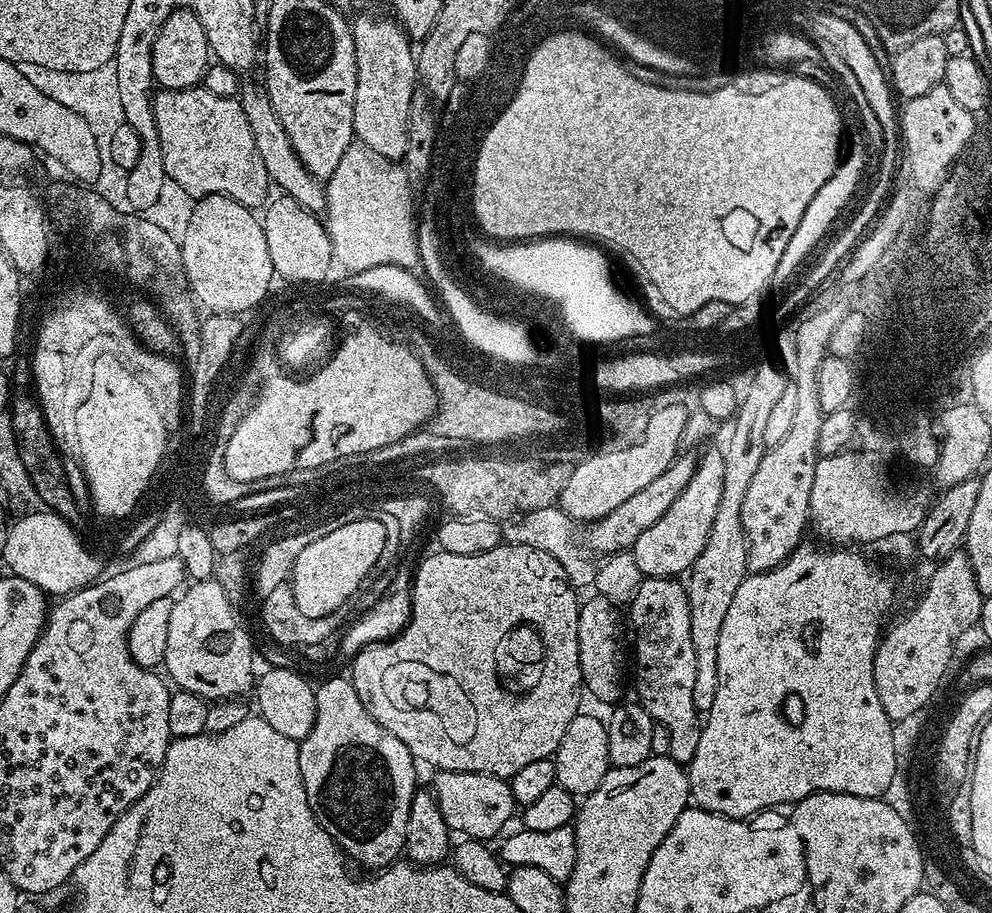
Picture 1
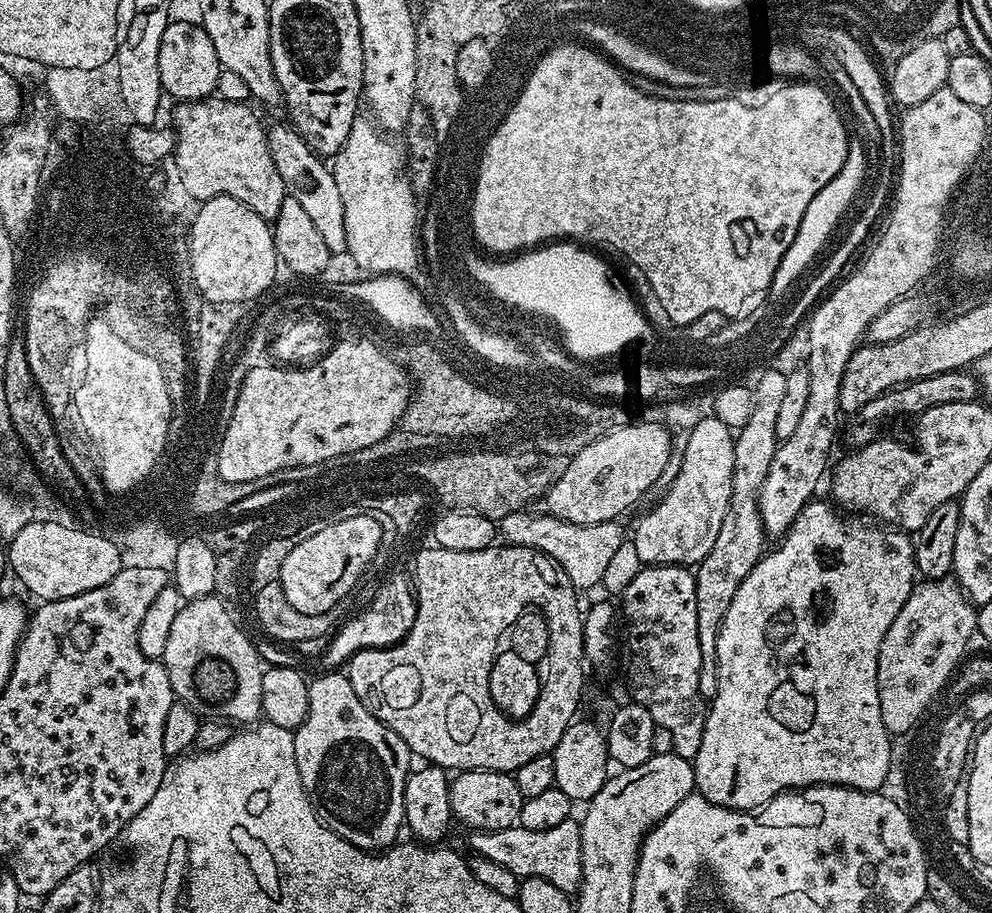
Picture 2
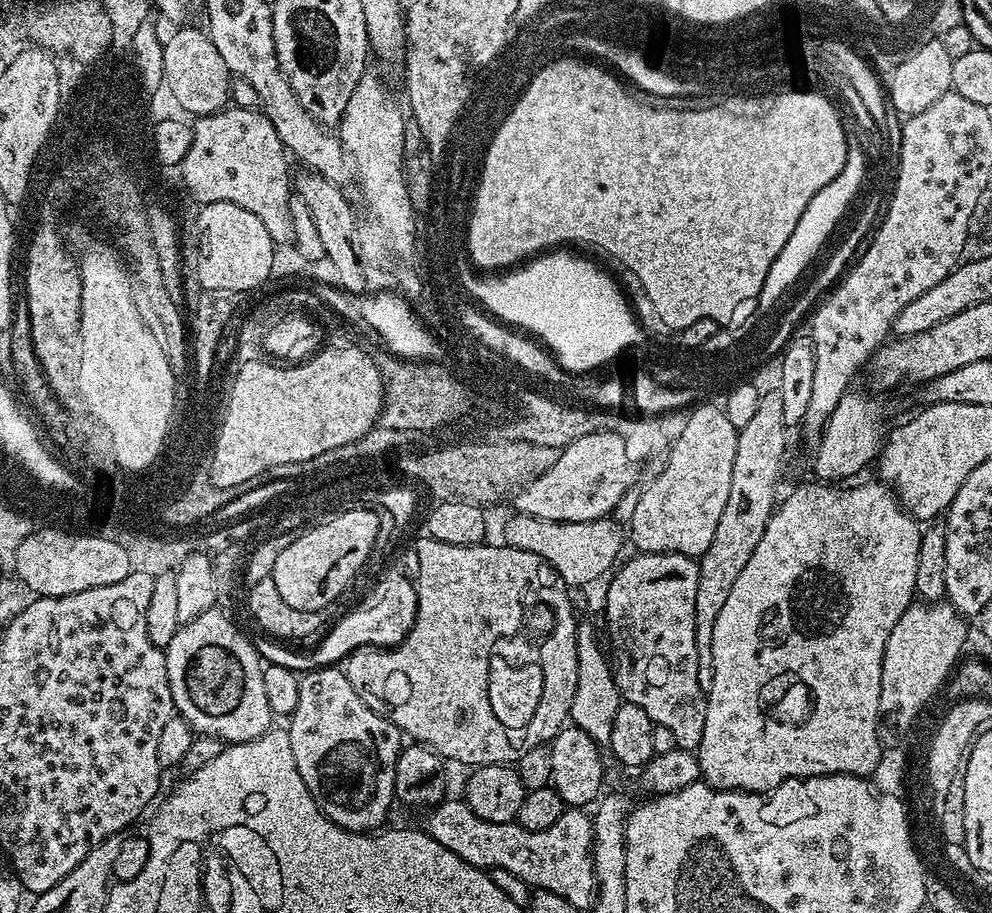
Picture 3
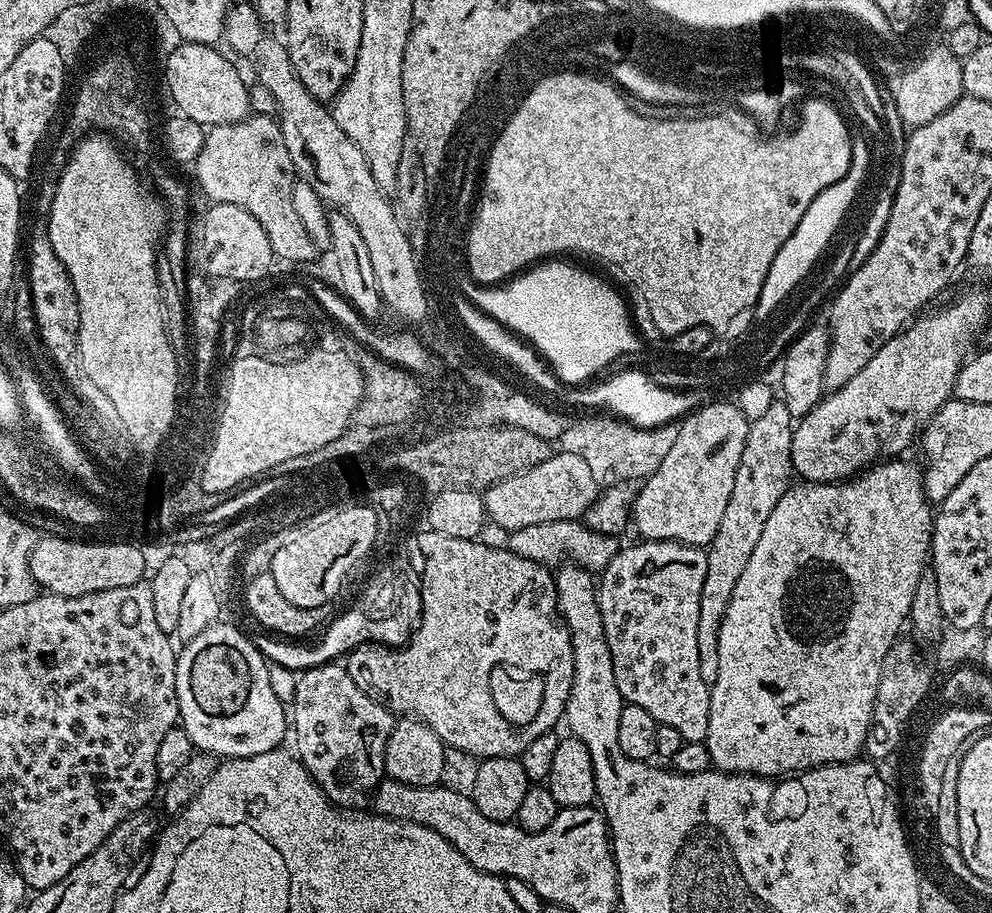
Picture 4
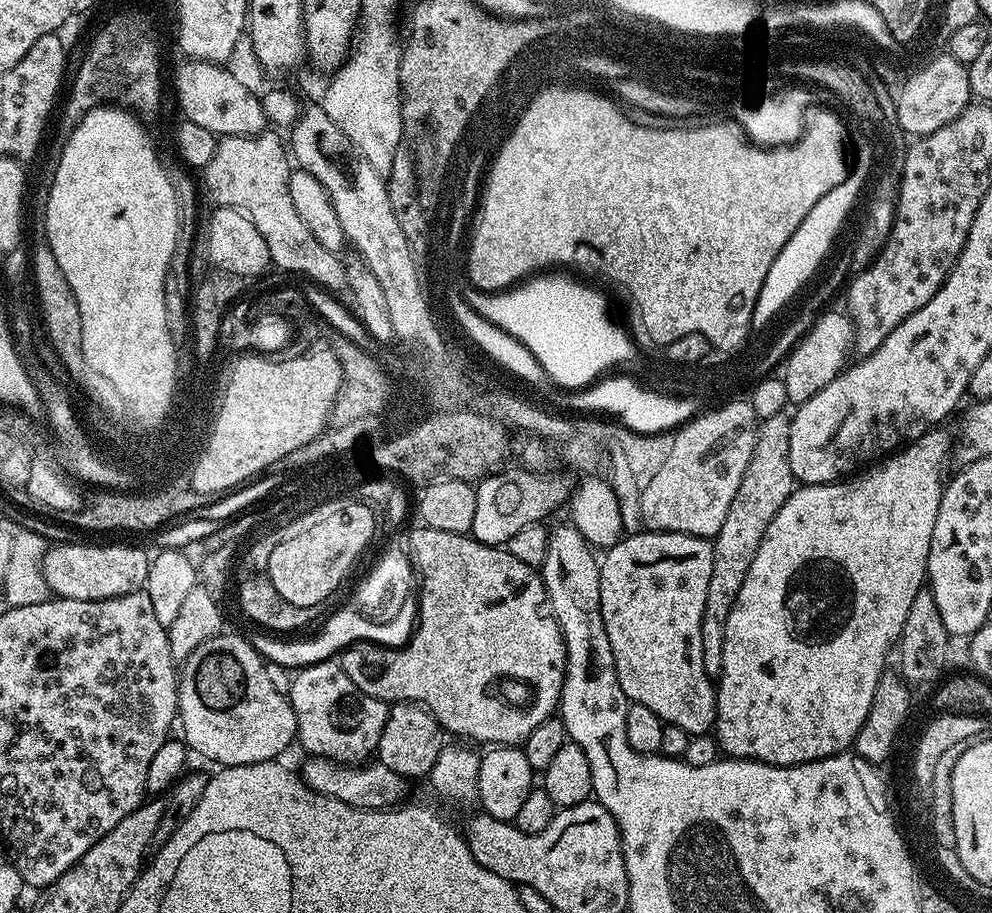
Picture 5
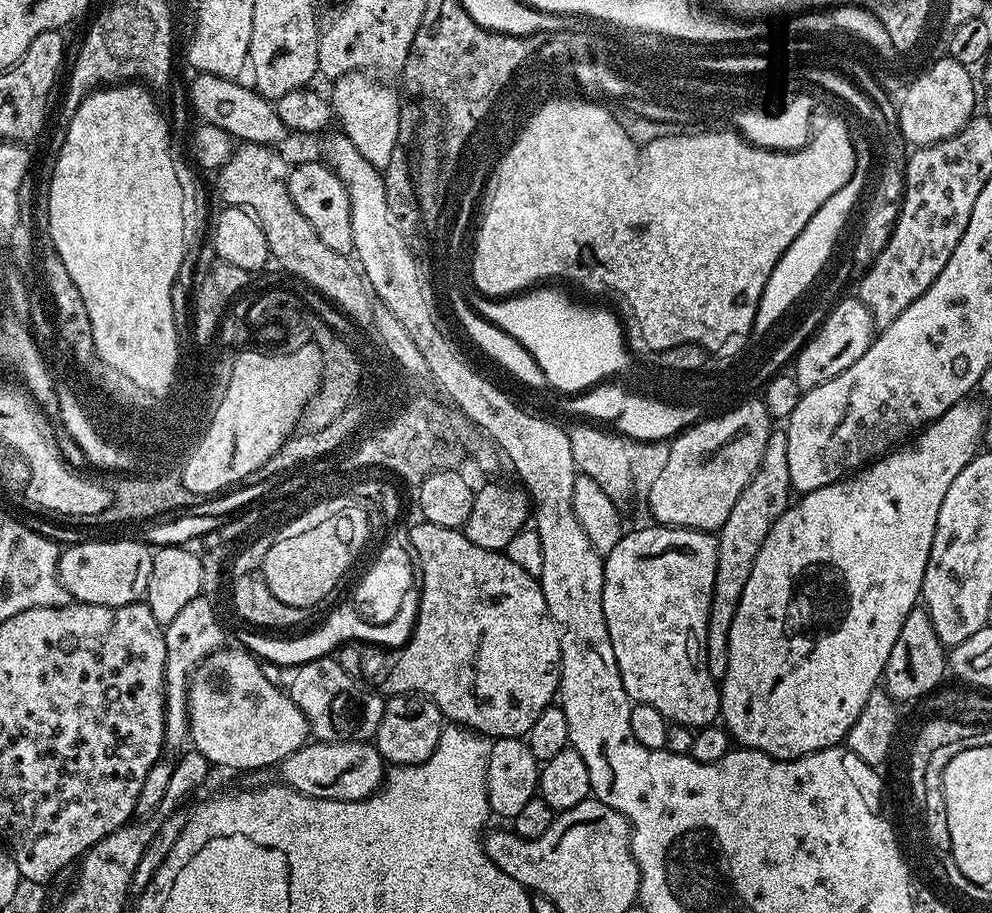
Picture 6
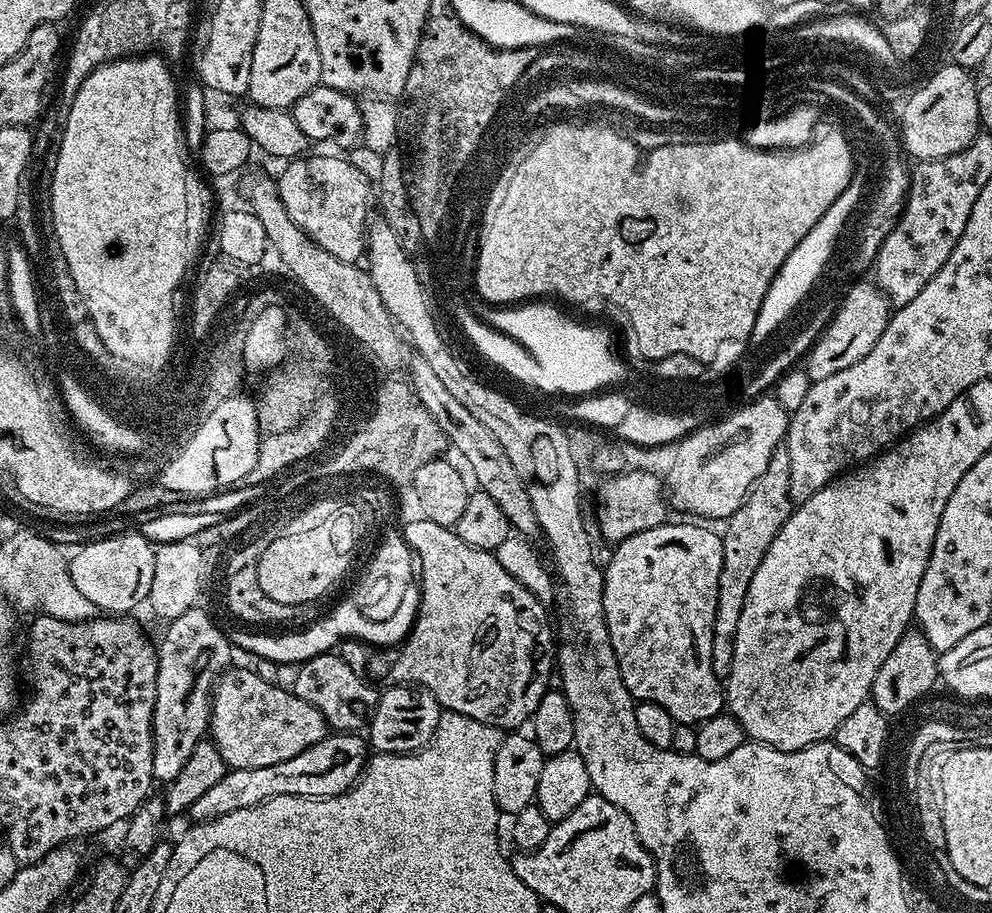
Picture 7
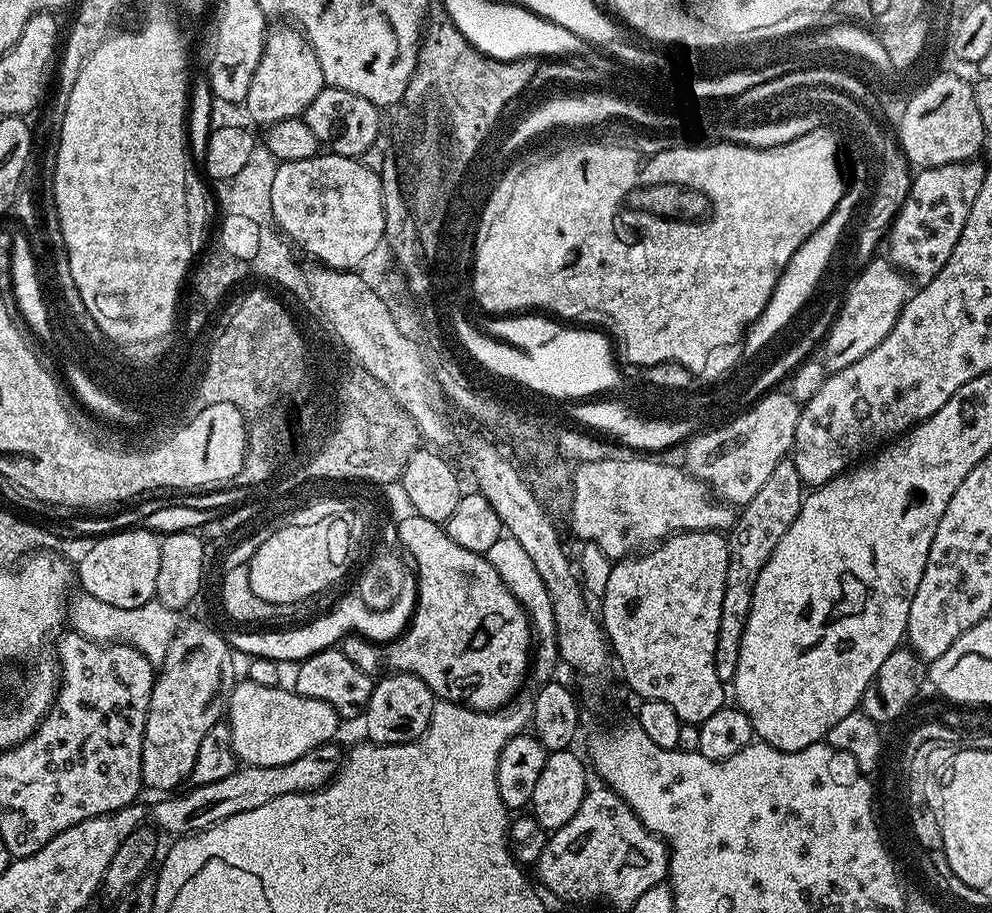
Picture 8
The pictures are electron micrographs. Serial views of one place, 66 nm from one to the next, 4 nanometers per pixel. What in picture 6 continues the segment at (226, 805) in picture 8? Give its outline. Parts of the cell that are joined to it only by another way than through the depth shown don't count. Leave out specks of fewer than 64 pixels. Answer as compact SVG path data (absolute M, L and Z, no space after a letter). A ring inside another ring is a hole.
M316 740L302 745L278 765L279 783L310 798L365 800L380 791L386 780L386 763L375 743L367 740Z

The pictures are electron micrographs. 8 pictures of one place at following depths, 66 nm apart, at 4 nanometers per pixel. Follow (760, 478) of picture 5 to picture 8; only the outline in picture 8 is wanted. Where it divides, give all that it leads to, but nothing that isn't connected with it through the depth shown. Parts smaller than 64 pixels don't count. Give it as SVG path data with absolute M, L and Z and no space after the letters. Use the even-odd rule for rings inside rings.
M790 458L778 462L770 478L766 478L762 490L758 490L758 494L754 494L754 498L750 498L750 502L739 509L736 523L727 533L726 594L722 594L722 618L718 622L718 642L714 650L714 670L718 670L718 678L722 681L732 681L734 670L738 670L738 650L742 650L742 634L746 630L746 618L754 598L754 582L758 582L762 566L766 566L770 554L774 554L778 538L782 538L790 522L798 518L805 488Z

